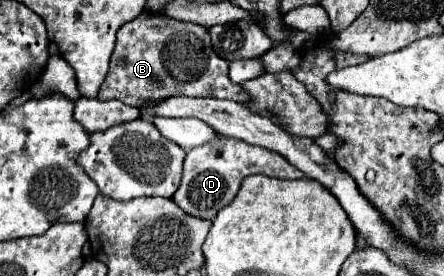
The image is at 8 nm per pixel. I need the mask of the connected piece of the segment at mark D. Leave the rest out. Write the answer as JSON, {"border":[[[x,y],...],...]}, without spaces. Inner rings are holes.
{"border":[[[218,135],[216,139],[212,139],[200,147],[194,147],[192,151],[186,153],[184,177],[182,177],[182,183],[172,199],[184,213],[190,213],[192,217],[214,219],[216,213],[234,199],[234,195],[240,189],[242,179],[246,175],[254,175],[254,173],[278,177],[278,179],[304,177],[304,173],[300,169],[290,165],[284,157],[280,157],[274,151],[248,145],[246,141],[236,141],[234,137]]]}

